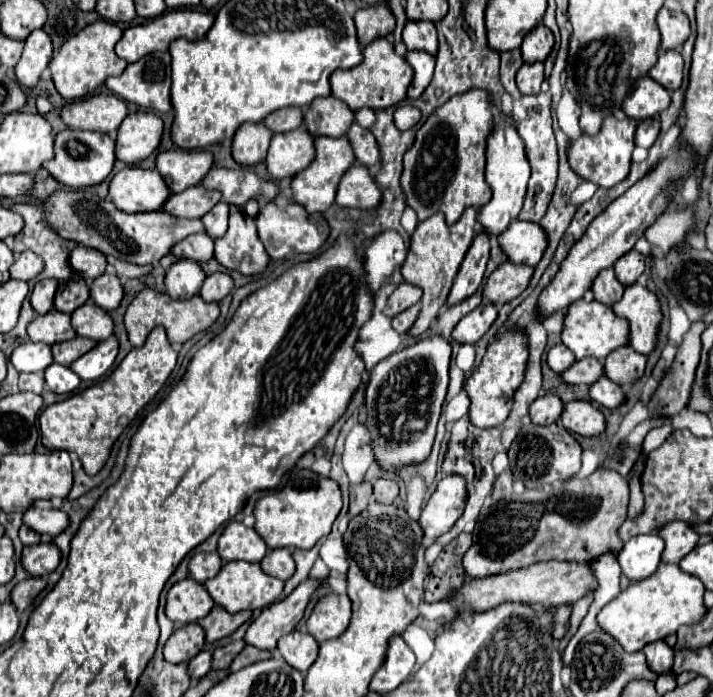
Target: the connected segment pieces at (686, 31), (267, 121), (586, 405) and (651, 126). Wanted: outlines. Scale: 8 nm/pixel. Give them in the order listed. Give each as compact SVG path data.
M662 8L658 12L658 28L660 28L660 48L672 50L686 42L690 36L690 22L684 12L670 12L668 8Z
M280 108L264 118L264 126L268 126L272 134L296 130L302 126L302 110L300 108Z
M574 400L564 404L564 412L560 416L560 422L566 430L576 432L580 436L600 436L604 434L604 416L598 408L594 408L590 402Z
M646 118L646 120L642 120L642 122L638 124L638 128L636 128L636 138L634 138L636 146L640 146L640 148L650 148L650 146L656 142L658 132L660 132L660 124L658 124L656 118Z

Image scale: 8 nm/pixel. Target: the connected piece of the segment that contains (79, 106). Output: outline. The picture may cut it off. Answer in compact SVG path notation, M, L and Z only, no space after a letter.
M96 94L84 100L74 100L62 110L62 120L68 128L106 134L114 134L126 116L126 102L114 94Z

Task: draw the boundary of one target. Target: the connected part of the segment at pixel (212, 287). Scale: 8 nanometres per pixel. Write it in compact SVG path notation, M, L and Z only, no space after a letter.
M216 272L204 280L200 296L204 298L204 302L220 302L222 298L226 298L232 292L232 286L234 284L228 274Z

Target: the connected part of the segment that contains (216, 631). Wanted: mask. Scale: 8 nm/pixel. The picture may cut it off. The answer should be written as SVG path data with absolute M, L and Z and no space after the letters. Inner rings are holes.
M214 606L208 616L198 620L198 624L206 632L206 642L216 642L216 640L222 640L222 638L230 636L238 626L242 626L250 618L252 618L252 610L230 614L222 606Z

